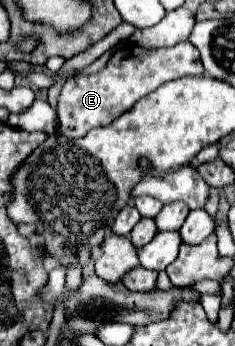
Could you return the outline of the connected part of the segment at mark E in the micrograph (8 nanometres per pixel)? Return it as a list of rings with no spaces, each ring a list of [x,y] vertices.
[[[134,43],[116,51],[104,69],[94,75],[80,75],[66,81],[60,91],[57,104],[59,119],[58,133],[66,135],[68,139],[78,139],[86,135],[86,131],[94,127],[106,127],[117,119],[126,109],[130,109],[138,99],[146,97],[150,91],[156,91],[160,85],[180,79],[184,75],[202,75],[204,67],[200,63],[198,49],[188,43],[176,43],[168,49],[144,49]]]

